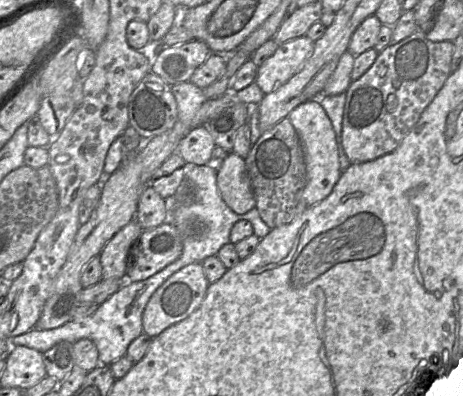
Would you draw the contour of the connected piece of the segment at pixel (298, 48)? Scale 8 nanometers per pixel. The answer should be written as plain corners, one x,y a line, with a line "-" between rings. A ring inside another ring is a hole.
305,35
280,44
257,70
255,82
262,92
271,93
298,73
311,55
314,44

